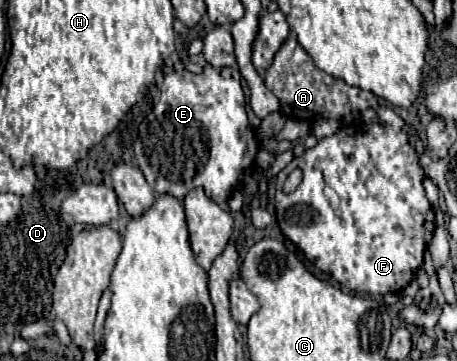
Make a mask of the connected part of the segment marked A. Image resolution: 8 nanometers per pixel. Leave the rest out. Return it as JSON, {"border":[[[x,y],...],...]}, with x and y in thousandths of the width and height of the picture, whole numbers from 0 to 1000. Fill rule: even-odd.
{"border":[[[643,91],[630,97],[626,119],[600,152],[595,180],[582,191],[578,230],[608,269],[613,307],[630,330],[648,330],[648,335],[744,330],[766,313],[792,313],[807,299],[823,305],[829,296],[827,271],[814,255],[770,241],[770,235],[753,230],[748,219],[705,202],[691,186],[691,175],[683,169],[683,158],[656,130]]]}

